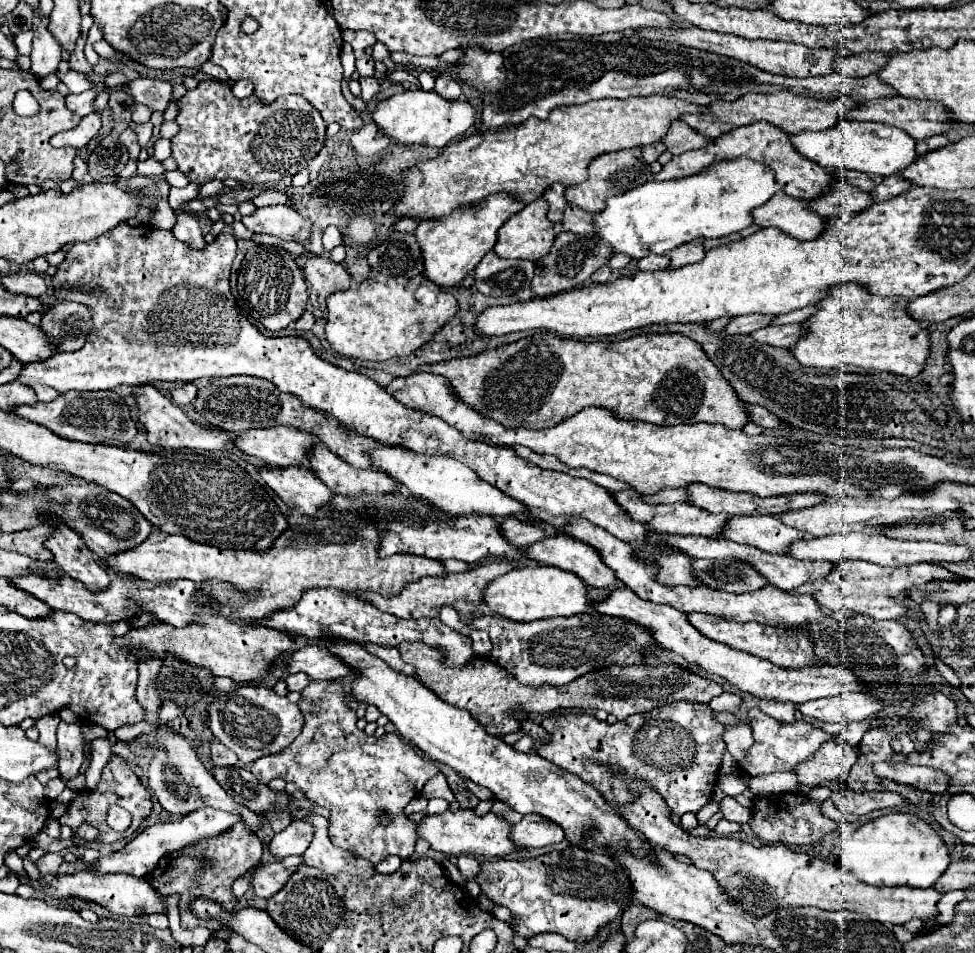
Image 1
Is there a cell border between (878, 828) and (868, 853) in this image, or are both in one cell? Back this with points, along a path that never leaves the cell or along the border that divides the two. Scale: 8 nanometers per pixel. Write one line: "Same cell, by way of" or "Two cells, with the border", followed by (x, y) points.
Same cell, by way of (872, 841)

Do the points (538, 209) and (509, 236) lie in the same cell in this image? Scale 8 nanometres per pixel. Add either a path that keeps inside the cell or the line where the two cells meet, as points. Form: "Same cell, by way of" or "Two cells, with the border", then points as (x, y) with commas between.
Same cell, by way of (530, 209), (522, 233)

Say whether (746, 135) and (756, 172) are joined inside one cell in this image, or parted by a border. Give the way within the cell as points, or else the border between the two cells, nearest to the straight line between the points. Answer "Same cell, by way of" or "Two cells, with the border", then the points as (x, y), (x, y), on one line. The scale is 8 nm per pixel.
Two cells, with the border (676, 179), (692, 176), (703, 170), (703, 168), (719, 162), (719, 160), (745, 157), (762, 162), (771, 168), (783, 190)

